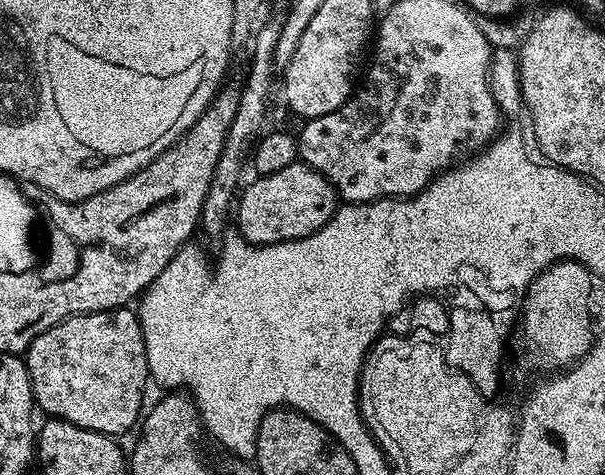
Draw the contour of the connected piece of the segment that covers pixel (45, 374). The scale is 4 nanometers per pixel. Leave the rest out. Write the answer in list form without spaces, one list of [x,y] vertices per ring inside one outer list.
[[[129,307],[110,308],[106,312],[68,316],[37,336],[26,349],[24,359],[32,382],[35,405],[41,411],[43,408],[47,417],[67,420],[81,428],[113,437],[117,437],[118,432],[128,431],[130,427],[133,429],[139,423],[143,411],[142,391],[148,385],[148,373],[144,334],[137,311]]]

